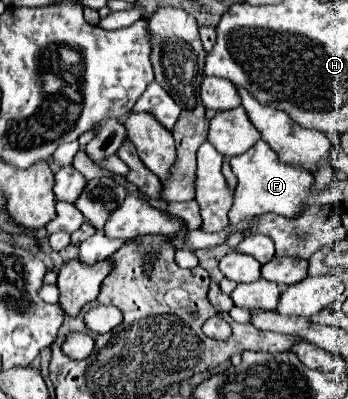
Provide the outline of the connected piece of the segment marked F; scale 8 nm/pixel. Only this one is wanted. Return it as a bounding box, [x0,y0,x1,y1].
[228,140,314,224]

